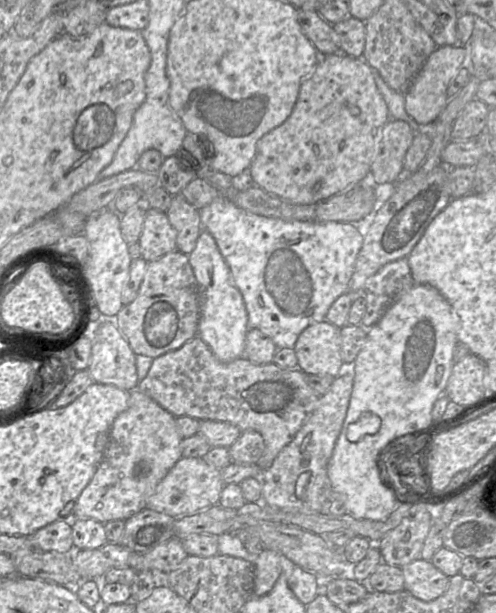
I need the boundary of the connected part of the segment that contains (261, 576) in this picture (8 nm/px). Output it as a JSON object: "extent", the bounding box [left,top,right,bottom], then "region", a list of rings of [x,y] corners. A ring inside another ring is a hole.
{"extent":[254,550,282,597],"region":[[[264,550],[255,557],[254,597],[268,594],[282,575],[281,554],[273,550]]]}

